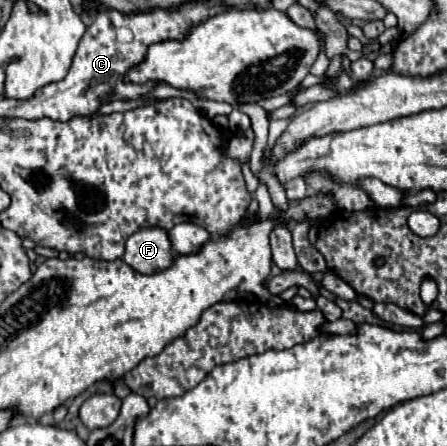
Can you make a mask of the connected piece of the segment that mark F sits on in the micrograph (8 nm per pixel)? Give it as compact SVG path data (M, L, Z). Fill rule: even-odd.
M147 226L127 238L123 260L141 274L153 274L173 266L175 252L169 232L159 226Z

